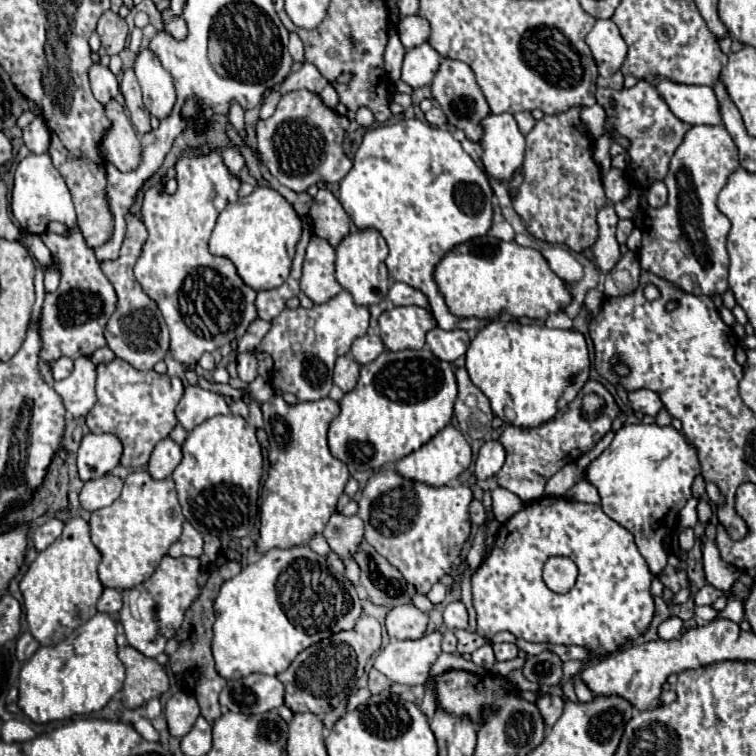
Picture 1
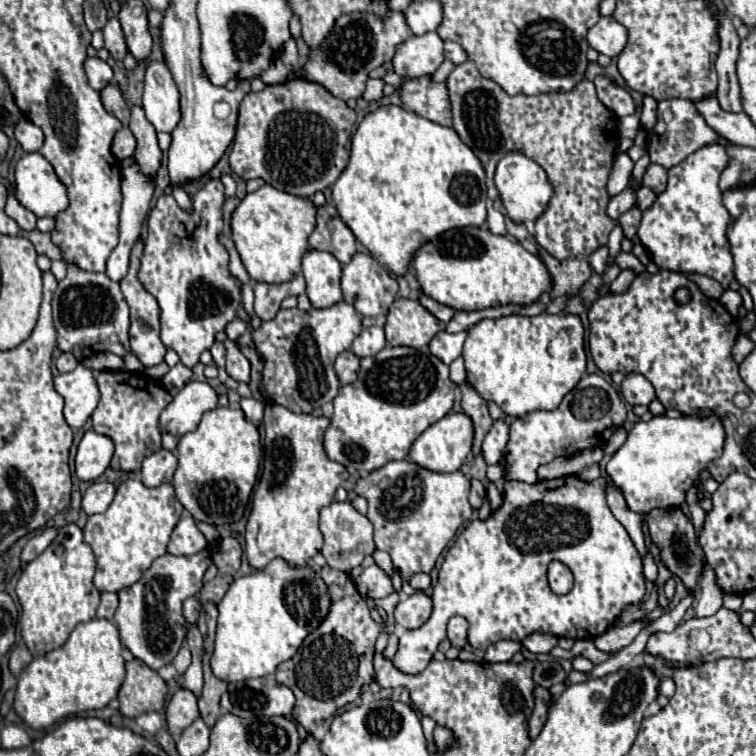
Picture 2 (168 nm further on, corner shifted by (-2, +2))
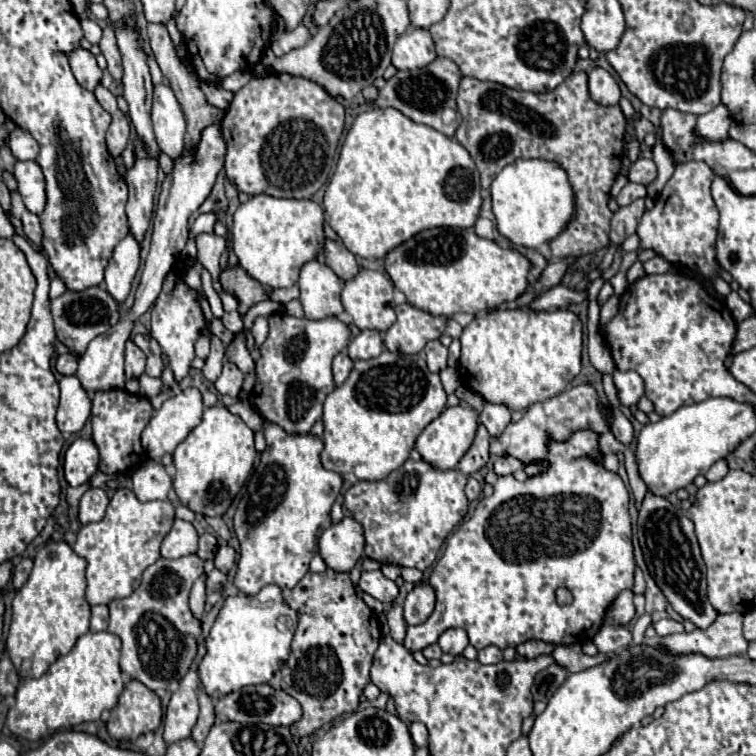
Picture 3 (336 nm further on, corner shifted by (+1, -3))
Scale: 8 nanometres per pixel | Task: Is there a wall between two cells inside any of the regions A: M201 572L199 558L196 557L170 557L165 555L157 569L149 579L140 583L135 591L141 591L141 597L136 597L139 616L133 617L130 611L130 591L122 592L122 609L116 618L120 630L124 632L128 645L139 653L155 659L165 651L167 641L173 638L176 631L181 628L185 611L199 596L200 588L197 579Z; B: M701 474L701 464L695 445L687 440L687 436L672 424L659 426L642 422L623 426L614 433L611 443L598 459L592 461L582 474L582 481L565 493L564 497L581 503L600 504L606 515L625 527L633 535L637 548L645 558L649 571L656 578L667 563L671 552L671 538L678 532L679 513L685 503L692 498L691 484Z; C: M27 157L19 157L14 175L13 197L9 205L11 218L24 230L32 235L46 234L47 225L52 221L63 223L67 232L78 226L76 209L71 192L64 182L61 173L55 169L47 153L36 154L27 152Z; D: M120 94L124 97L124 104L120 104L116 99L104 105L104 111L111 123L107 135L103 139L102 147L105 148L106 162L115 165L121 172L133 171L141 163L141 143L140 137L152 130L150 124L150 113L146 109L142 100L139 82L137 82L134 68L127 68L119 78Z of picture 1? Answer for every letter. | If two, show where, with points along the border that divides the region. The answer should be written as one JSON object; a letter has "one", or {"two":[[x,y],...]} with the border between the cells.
{"A":"one","B":{"two":[[583,479],[590,482],[598,491],[600,503]]},"C":"one","D":{"two":[[124,104],[129,120],[139,137]]}}

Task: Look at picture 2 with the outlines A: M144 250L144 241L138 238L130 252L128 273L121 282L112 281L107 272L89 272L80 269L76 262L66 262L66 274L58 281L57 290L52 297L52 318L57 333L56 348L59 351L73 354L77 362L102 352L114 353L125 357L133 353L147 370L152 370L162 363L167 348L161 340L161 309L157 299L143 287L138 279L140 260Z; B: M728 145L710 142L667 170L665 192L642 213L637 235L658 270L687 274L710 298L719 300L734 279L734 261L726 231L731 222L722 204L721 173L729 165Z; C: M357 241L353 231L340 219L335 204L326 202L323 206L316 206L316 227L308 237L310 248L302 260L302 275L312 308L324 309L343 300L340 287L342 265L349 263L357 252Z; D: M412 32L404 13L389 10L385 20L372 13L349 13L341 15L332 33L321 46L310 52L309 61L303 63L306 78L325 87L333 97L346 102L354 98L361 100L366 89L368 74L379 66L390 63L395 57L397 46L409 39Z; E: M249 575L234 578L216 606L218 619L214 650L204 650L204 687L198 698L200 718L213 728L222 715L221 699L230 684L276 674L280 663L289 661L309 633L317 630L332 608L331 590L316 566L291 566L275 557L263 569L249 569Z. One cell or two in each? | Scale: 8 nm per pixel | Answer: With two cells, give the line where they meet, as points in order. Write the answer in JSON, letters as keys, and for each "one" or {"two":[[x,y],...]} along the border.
{"A":{"two":[[119,282],[120,291],[129,310],[127,341],[130,352]]},"B":{"two":[[687,274],[698,273],[710,276],[724,289]]},"C":{"two":[[310,248],[327,250],[342,264]]},"D":"one","E":{"two":[[211,651],[209,659],[210,669],[217,677],[229,684]]}}

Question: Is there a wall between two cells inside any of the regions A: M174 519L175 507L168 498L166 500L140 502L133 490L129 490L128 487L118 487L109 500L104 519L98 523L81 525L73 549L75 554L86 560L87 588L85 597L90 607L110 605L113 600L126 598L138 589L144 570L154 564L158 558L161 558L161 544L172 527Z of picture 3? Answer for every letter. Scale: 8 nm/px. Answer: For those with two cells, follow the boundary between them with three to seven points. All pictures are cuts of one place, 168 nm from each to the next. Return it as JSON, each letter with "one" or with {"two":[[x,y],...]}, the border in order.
{"A":"one"}

